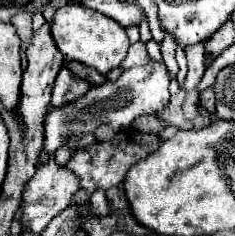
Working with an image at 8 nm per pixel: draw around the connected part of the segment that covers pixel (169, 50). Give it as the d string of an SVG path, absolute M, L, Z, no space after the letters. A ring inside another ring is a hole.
M165 32L165 37L162 44L160 45L160 50L163 60L166 62L166 66L170 72L170 75L174 78L179 71L179 67L175 59L176 48L177 44L174 40L174 37L168 32Z

